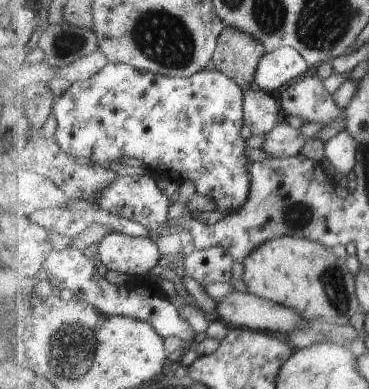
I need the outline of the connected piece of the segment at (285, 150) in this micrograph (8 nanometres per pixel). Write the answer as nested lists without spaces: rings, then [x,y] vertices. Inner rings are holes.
[[[284,121],[266,135],[266,142],[260,149],[268,153],[269,158],[288,158],[301,153],[301,147],[308,139],[310,138],[301,135],[301,131]]]

